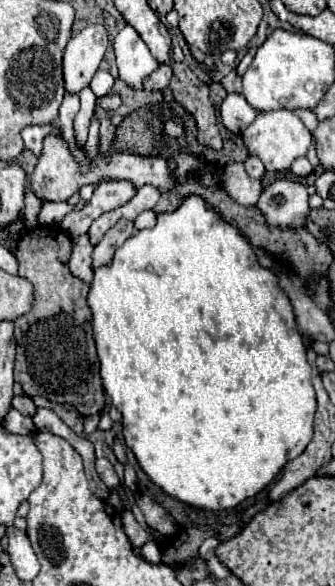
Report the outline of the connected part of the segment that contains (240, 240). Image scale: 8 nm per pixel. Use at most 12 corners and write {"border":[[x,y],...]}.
{"border":[[200,196],[94,272],[126,446],[214,512],[312,438],[290,300]]}

